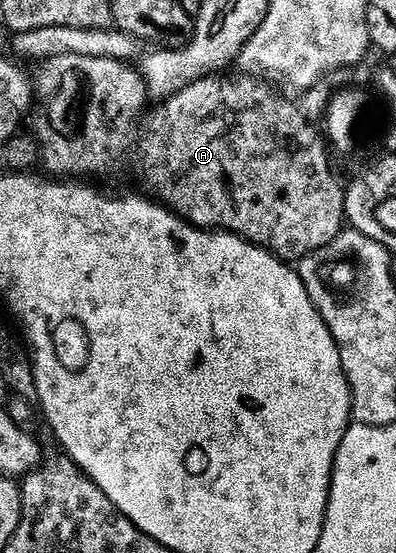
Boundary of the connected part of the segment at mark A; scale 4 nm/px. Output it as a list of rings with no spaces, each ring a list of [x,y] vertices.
[[[61,53],[57,56],[49,56],[38,64],[39,67],[33,71],[33,95],[39,107],[39,120],[33,128],[34,134],[39,141],[39,159],[41,166],[48,176],[51,177],[91,177],[87,175],[119,175],[128,167],[145,186],[151,187],[150,194],[157,197],[163,206],[171,208],[175,214],[187,220],[194,227],[204,229],[222,229],[239,235],[258,247],[264,247],[278,259],[284,261],[298,261],[311,251],[321,249],[339,232],[344,230],[345,216],[343,214],[344,188],[339,187],[335,175],[331,172],[331,163],[327,160],[328,144],[324,136],[311,124],[311,119],[295,103],[274,95],[272,84],[262,78],[246,73],[234,73],[225,75],[212,73],[202,77],[196,77],[192,83],[187,83],[185,89],[172,91],[166,96],[167,99],[155,111],[151,119],[151,131],[147,131],[147,123],[143,120],[143,110],[147,107],[149,92],[144,76],[130,62],[105,56],[82,56],[81,53]]]

